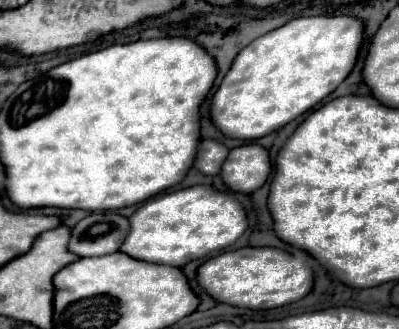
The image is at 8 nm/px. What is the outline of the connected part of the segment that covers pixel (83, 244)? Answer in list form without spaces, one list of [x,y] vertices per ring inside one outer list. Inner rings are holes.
[[[94,212],[72,228],[70,250],[78,256],[104,256],[118,252],[130,232],[126,216],[116,212]]]

